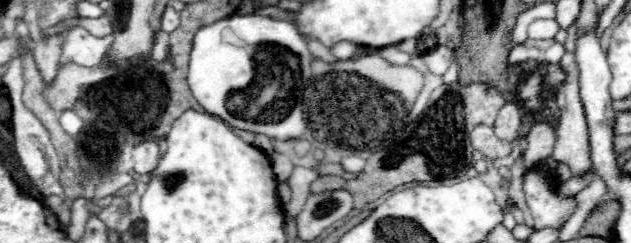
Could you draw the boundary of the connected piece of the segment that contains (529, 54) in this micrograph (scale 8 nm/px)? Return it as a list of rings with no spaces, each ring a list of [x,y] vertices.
[[[513,46],[513,50],[509,52],[509,68],[515,68],[519,64],[525,64],[529,60],[543,60],[543,52],[539,52],[537,48],[521,48],[521,46]]]

